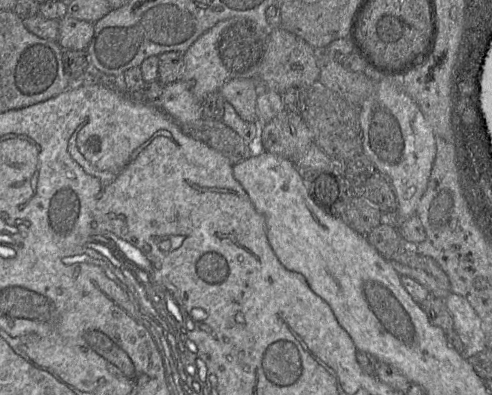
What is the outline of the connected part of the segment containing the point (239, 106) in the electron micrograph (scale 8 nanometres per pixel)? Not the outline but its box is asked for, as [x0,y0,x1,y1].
[220,78,259,123]

